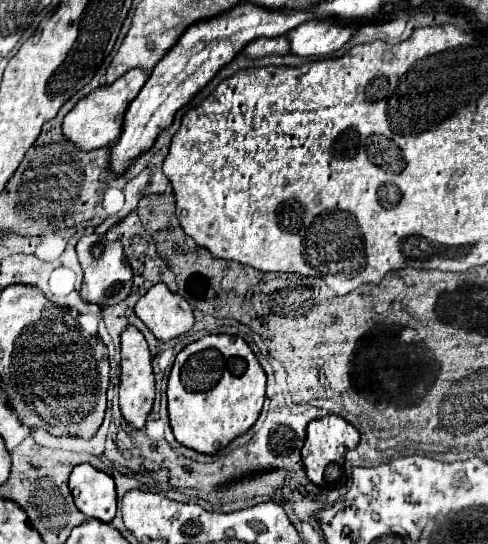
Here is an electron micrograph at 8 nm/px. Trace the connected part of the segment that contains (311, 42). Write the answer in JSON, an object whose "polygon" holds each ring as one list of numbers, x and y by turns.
{"polygon":[[317,20,305,22,305,26,297,26,287,34,291,54,297,56,327,56,339,50,349,38,355,34,355,26,333,22,333,20]]}

